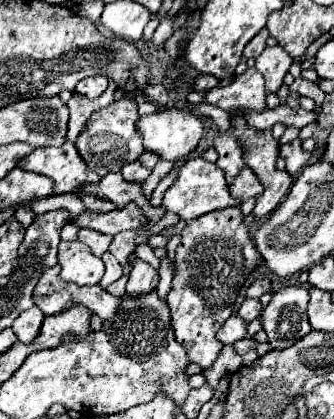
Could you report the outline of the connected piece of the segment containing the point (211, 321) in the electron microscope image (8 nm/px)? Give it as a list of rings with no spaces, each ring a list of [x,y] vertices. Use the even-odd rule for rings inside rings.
[[[226,208],[192,219],[182,230],[182,242],[176,248],[178,270],[166,302],[178,342],[186,348],[190,362],[202,370],[210,368],[218,358],[222,344],[216,340],[216,332],[230,318],[238,290],[244,286],[248,274],[260,264],[242,218],[240,208]]]

